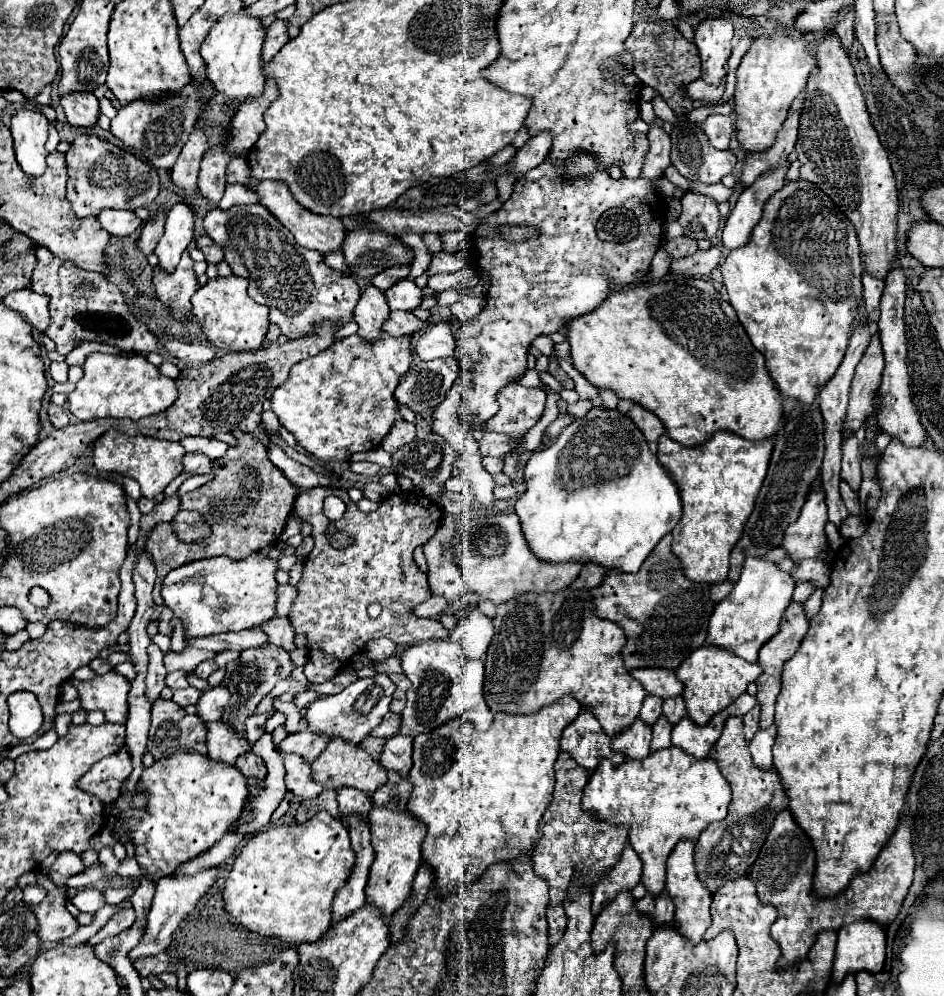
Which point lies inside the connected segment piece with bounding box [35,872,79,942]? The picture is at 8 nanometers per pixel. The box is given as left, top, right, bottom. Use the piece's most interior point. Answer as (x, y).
(55, 923)

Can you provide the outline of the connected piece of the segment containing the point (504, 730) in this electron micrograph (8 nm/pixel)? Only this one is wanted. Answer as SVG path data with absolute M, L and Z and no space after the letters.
M563 696L559 702L553 702L549 706L543 706L541 710L533 712L533 714L509 714L509 712L495 712L493 716L493 724L489 730L479 732L477 728L473 728L471 722L461 720L461 718L451 718L445 724L441 724L439 728L435 728L429 734L417 734L413 740L413 768L409 772L409 780L413 782L413 792L409 798L409 810L427 824L427 834L425 840L421 844L423 848L423 862L427 862L433 872L435 872L435 884L439 888L441 894L451 894L453 890L457 890L457 886L467 886L469 882L473 882L473 878L479 878L485 868L493 862L509 862L515 856L521 854L521 850L531 850L533 844L539 838L539 822L543 816L543 810L549 806L551 796L553 796L553 788L555 788L555 770L553 764L557 760L559 754L559 742L561 742L561 732L579 716L581 706L575 698L571 696Z

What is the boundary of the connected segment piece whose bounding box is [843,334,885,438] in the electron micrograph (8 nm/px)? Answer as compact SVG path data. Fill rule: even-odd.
M875 334L861 362L855 368L855 378L853 378L851 392L849 392L847 416L843 422L843 438L845 434L855 432L867 420L867 416L875 412L873 394L877 394L879 390L883 364L885 360L883 360L883 350L881 350L881 340L879 340L879 334Z

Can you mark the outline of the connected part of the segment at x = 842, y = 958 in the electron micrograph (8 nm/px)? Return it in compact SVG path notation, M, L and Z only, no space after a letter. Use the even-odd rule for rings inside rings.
M855 920L839 930L833 978L841 980L847 972L883 970L885 930L873 920Z

